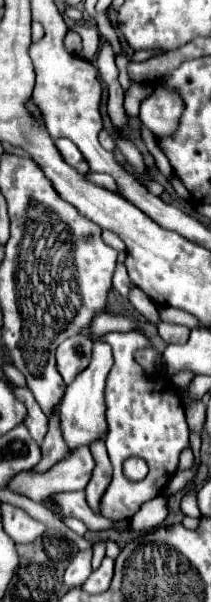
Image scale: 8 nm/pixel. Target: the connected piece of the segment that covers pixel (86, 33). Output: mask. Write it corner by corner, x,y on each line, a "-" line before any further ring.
77,24
71,30
75,30
83,38
83,52
81,52
81,56
95,64
95,56
99,52
99,34
97,34
97,30
95,28
83,28
83,26
77,26

